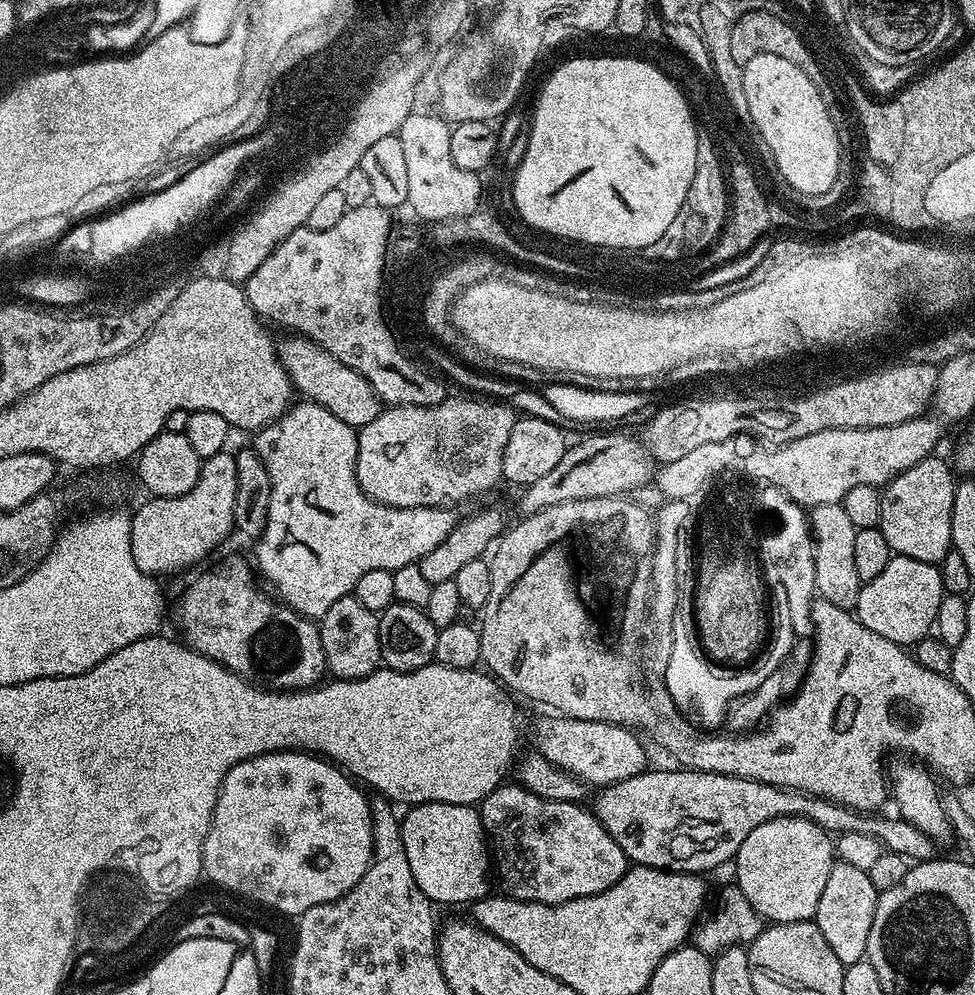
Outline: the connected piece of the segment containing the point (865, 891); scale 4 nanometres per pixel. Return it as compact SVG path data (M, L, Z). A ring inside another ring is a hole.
M839 859L833 863L830 878L826 878L826 890L822 890L822 898L818 898L814 919L830 950L834 950L838 962L847 966L867 957L877 899L876 887L874 882L870 882L866 870L858 870L858 866L850 866L850 862Z

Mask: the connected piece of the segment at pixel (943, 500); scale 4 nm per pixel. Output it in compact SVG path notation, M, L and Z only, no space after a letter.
M936 454L928 456L918 462L918 466L902 470L902 474L893 476L883 485L879 527L882 534L886 534L886 542L895 555L940 566L948 552L953 550L950 518L954 514L954 494L958 480L952 477L953 465L949 461L948 465L938 457Z

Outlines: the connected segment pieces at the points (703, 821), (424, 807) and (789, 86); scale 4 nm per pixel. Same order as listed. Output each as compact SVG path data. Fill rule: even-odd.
M645 770L642 774L634 774L634 778L626 778L622 782L603 785L596 796L594 811L598 822L622 846L629 861L633 865L645 868L665 868L667 872L687 872L689 874L708 874L711 868L720 868L731 861L736 851L746 842L746 834L750 830L758 830L762 822L770 822L783 816L804 816L829 834L857 832L870 834L878 838L890 852L907 856L909 861L919 862L931 860L937 855L938 845L931 840L918 826L912 826L895 815L869 814L855 812L853 808L842 806L833 800L821 796L809 796L803 792L793 792L790 788L775 788L761 780L747 780L737 776L727 776L717 772L693 772L691 770L675 770L676 772L652 772Z
M413 804L400 821L402 846L418 882L418 890L433 905L465 904L471 906L489 895L490 845L484 834L480 813L470 804Z
M758 54L758 58L750 58L742 67L742 90L746 90L743 107L750 110L759 134L770 146L781 178L802 194L823 197L823 192L836 184L842 153L836 125L822 102L822 94L794 62L778 58L778 54Z

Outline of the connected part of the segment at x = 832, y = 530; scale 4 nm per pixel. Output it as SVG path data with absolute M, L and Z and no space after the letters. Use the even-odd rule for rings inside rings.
M843 503L819 504L810 512L810 535L814 550L814 574L819 599L834 602L839 608L855 609L861 580L854 567L854 522L846 514Z

